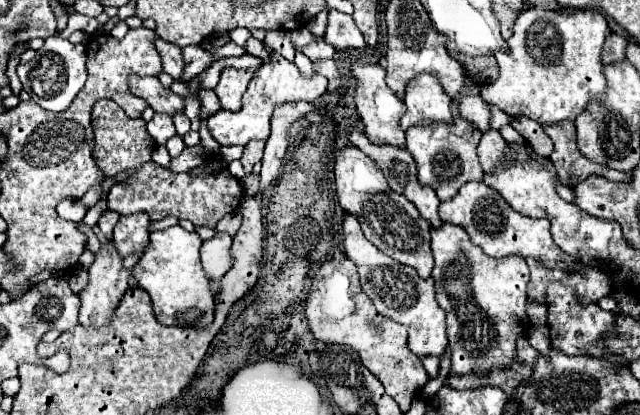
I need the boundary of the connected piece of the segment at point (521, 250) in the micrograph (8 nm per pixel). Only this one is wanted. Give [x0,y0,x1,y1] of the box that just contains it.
[440,181,590,271]

